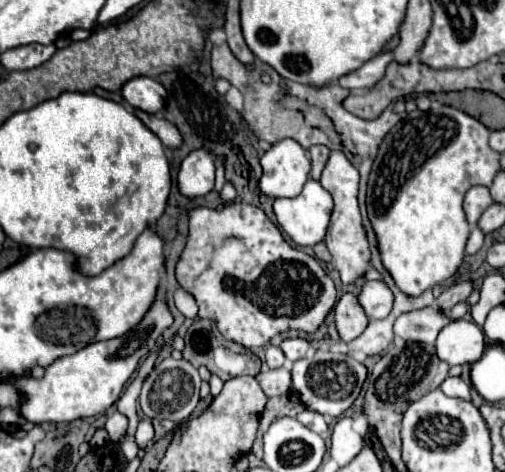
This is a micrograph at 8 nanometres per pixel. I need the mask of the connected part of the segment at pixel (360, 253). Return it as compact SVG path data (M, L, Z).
M333 150L325 170L321 174L321 186L333 196L335 208L331 214L331 224L327 228L325 244L333 256L333 266L341 274L343 284L353 284L359 278L365 278L365 272L371 268L371 250L369 250L369 240L367 232L363 228L363 218L359 212L359 170L353 166L353 162L345 156L343 150Z

